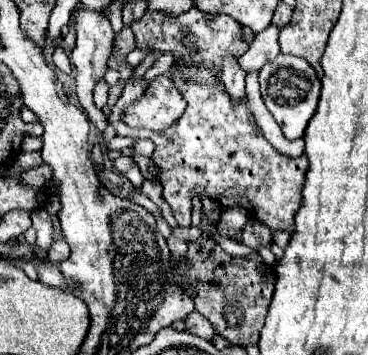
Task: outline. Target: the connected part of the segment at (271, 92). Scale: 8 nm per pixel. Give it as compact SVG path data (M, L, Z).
M278 54L272 62L266 62L260 70L260 92L266 108L272 112L274 120L280 124L284 136L288 140L296 140L304 136L304 130L310 118L316 112L320 98L320 80L310 68L310 64L300 56Z

